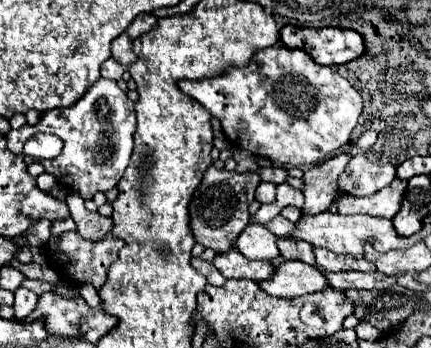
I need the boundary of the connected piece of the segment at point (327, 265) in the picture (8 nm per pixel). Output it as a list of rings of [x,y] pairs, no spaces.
[[[315,248],[315,258],[317,258],[317,266],[327,270],[327,272],[343,272],[343,270],[375,270],[375,266],[367,260],[355,260],[355,258],[339,258],[337,254],[333,254],[331,250],[325,248]]]

